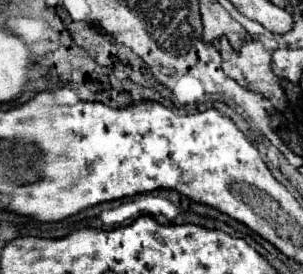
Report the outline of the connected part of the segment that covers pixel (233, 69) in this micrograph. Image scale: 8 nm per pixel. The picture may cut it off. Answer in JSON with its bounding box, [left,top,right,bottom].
[220,39,286,111]

